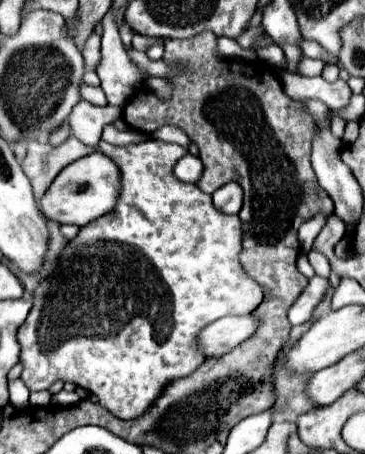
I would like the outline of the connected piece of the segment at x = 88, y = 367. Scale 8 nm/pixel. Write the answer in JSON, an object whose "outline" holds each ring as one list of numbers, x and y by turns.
{"outline":[[101,141,99,149,107,157,111,157,111,161,121,171,121,189,119,189,117,205,111,213,81,227,81,233,73,241,69,241,67,249,63,251,63,257,59,259,59,269,55,269,55,277,41,281,39,287,35,289,33,309,31,309,29,317,25,319,25,323,17,331,17,341,21,345,19,363,23,365,21,379,29,391,49,389,49,385,53,385,55,381,73,383,77,387,83,387,93,397,97,397,99,399,97,403,101,407,105,407,107,411,111,411,115,417,137,419,153,405,153,401,159,397,159,393,171,381,175,381,179,377,187,377,205,361,205,357,199,353,197,343,195,343,199,329,203,329,203,325,207,325,215,319,221,319,225,315,249,315,263,301,263,291,261,291,259,283,255,279,251,279,245,273,243,265,239,263,239,253,241,253,241,243,243,243,241,219,237,215,219,213,211,203,211,195,203,193,197,185,179,181,173,175,173,165,187,153,187,149,175,147,173,143,165,143,165,141,141,141,141,143,133,143,133,145,123,145,123,147]]}

